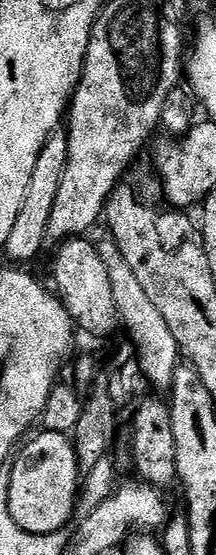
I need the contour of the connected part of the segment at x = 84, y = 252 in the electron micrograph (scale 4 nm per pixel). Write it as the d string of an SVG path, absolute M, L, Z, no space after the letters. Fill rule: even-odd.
M88 238L65 240L56 252L56 261L52 264L52 276L56 279L55 295L64 303L64 309L70 314L73 325L92 336L108 336L118 328L118 317L114 306L114 293L110 290L109 274L102 258L96 252L96 244Z

